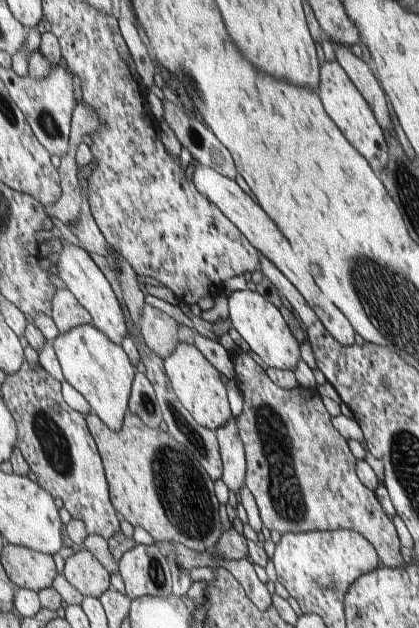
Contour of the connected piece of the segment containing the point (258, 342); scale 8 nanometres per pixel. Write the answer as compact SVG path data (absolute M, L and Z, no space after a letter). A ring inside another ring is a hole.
M249 289L232 292L228 304L230 319L233 320L235 330L268 367L282 370L298 368L298 362L302 360L301 342L294 336L288 321L277 306L258 291L252 292Z

